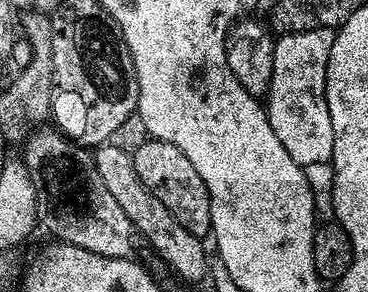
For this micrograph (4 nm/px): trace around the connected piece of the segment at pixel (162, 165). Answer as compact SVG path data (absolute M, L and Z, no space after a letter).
M150 138L148 142L139 144L137 150L132 151L133 167L137 173L137 180L187 228L189 234L205 240L210 237L213 225L211 224L211 200L207 192L207 184L203 184L203 176L195 172L195 164L175 148L175 144L167 144L158 138Z

